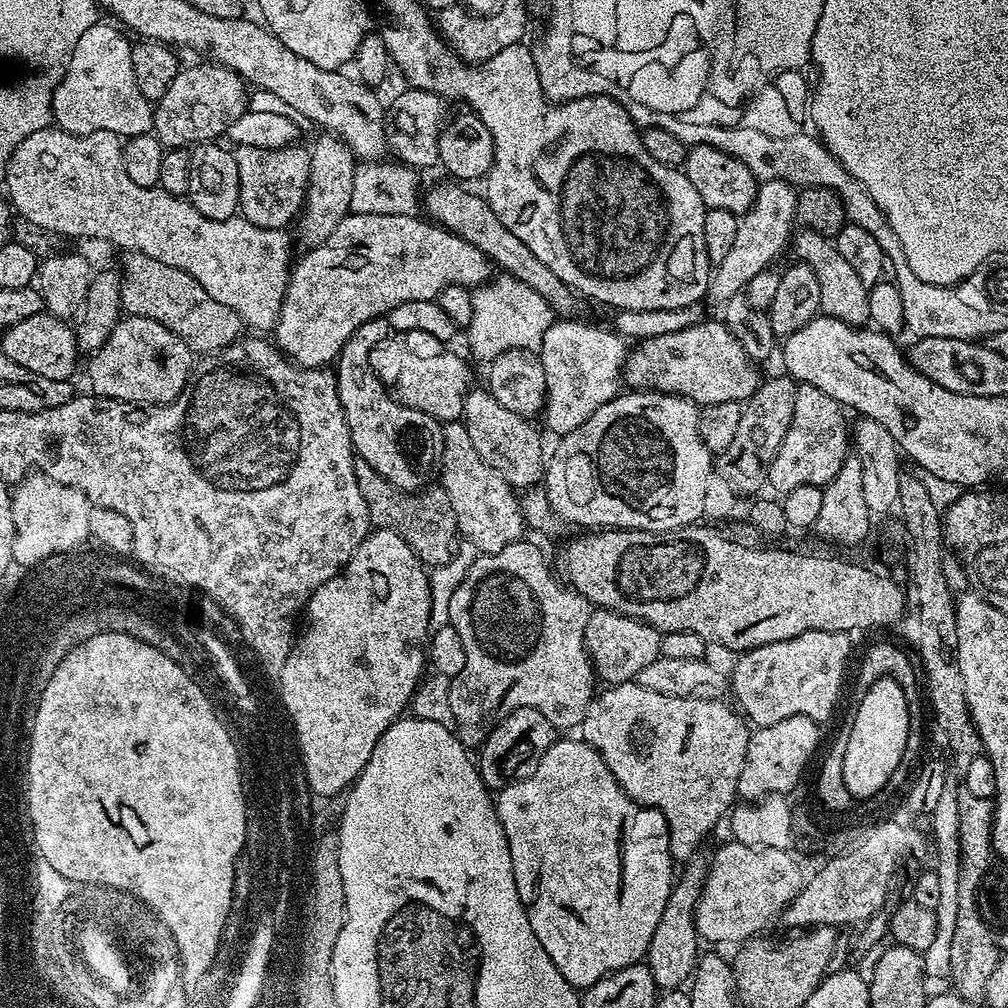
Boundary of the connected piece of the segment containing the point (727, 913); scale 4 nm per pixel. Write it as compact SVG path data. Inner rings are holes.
M729 839L713 856L710 856L708 873L696 907L696 935L701 941L712 944L739 946L755 937L771 920L775 921L804 886L805 873L800 873L800 864L791 851L782 848L755 848Z

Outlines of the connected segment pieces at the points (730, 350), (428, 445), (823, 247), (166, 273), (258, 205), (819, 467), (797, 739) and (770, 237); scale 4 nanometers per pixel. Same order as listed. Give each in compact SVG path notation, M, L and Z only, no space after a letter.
M705 319L690 328L674 334L639 341L628 353L622 373L633 389L669 392L693 400L697 406L734 402L747 402L760 389L762 375L757 365L746 354L740 340L734 336L723 319Z
M387 318L362 322L362 326L358 326L354 334L350 334L350 338L342 346L340 355L335 361L336 389L338 398L342 402L344 417L352 435L352 447L357 457L370 466L374 466L374 470L378 470L378 474L382 474L382 478L386 478L394 486L404 489L405 492L419 492L433 483L438 472L438 465L443 461L444 430L441 421L434 419L430 414L401 404L395 396L390 394L389 389L384 387L380 377L374 374L370 366L370 350L376 344L391 340L393 335L392 323Z
M809 228L797 231L790 244L790 252L796 255L793 257L797 261L808 264L810 270L814 270L814 274L818 274L818 282L822 286L820 311L823 315L833 316L835 320L857 326L869 323L869 285L864 284L862 278L858 278L857 272L850 267L850 262L846 262L846 258L842 258L842 254L838 254L835 243L829 237Z
M124 252L122 258L120 306L127 315L150 318L166 326L166 330L174 333L196 354L215 354L241 339L243 332L240 331L246 328L244 321L230 310L230 306L222 306L222 302L210 298L210 294L206 294L186 270L166 266L166 262L158 262L158 258L150 258L141 252Z
M293 146L278 150L258 150L237 147L234 155L240 175L239 215L254 226L287 229L288 223L299 217L304 207L304 195L312 169L312 157L307 147Z
M800 384L794 398L794 418L782 446L777 450L770 466L768 484L783 494L798 486L818 486L823 488L842 470L844 459L850 454L850 424L844 421L846 409L830 394L818 390L818 386Z
M795 716L794 718L784 718L782 722L774 722L757 727L749 735L746 746L746 762L742 762L742 774L738 774L738 796L741 801L755 802L763 800L766 796L778 796L789 794L800 784L800 779L804 776L804 771L808 768L808 763L812 760L812 755L816 752L816 747L820 744L821 725L817 721L805 716Z
M766 180L757 187L756 197L750 210L739 217L738 234L734 236L734 246L720 264L715 265L714 279L710 284L710 296L720 306L735 301L736 296L780 251L789 247L796 224L796 200L798 192L785 180Z

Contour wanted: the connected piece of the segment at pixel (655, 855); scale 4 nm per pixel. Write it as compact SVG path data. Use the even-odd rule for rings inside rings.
M582 738L575 739L556 739L550 746L550 750L546 750L546 754L542 754L542 762L538 762L538 770L534 770L534 774L521 780L505 783L499 789L501 792L495 793L494 803L498 818L502 822L502 830L506 834L506 842L510 846L514 882L518 886L518 894L522 898L526 918L530 918L530 930L534 930L534 938L538 938L538 942L542 942L542 950L546 950L546 954L550 954L550 962L554 962L554 966L558 966L558 974L562 974L562 978L566 978L566 982L570 982L573 988L583 990L608 973L617 972L631 964L641 963L647 957L650 938L654 938L654 930L658 927L658 922L662 918L662 910L666 910L666 902L672 893L674 857L670 850L668 823L660 810L645 808L637 800L631 800L614 778L614 774L610 774L600 751L589 746Z

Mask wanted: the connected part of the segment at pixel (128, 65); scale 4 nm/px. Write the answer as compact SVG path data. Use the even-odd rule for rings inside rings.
M97 22L78 38L78 46L74 46L74 54L68 63L63 82L54 90L52 99L52 118L55 127L74 136L86 136L100 130L110 130L121 138L129 136L147 136L152 132L153 105L138 90L138 82L134 78L134 62L132 61L133 41L127 40L115 23Z

